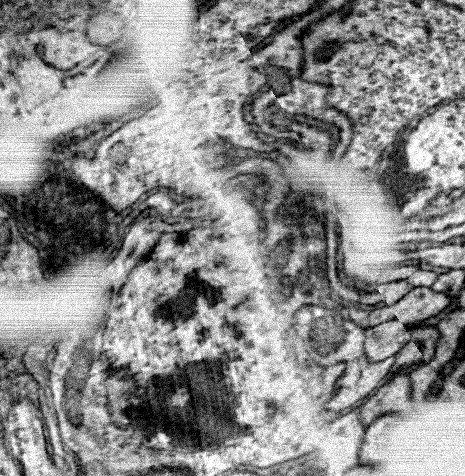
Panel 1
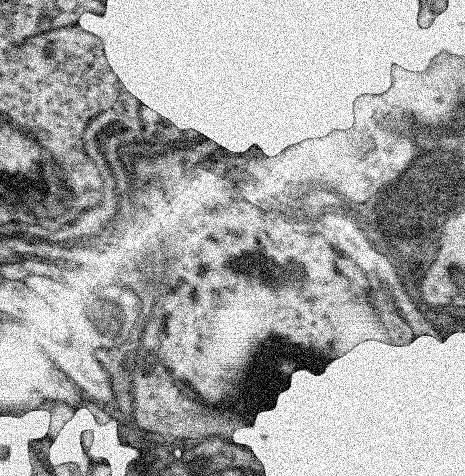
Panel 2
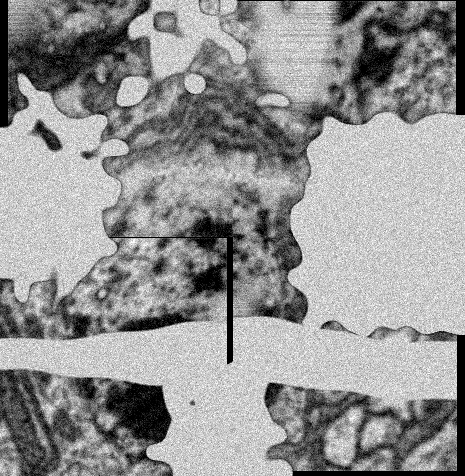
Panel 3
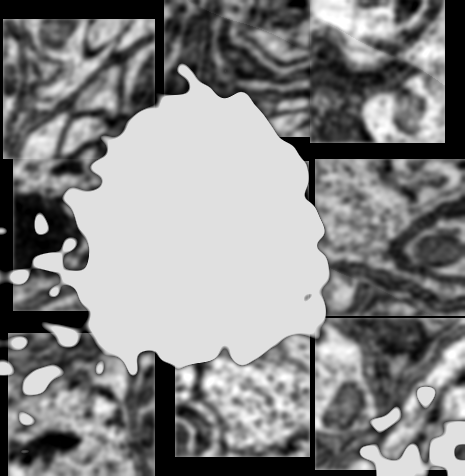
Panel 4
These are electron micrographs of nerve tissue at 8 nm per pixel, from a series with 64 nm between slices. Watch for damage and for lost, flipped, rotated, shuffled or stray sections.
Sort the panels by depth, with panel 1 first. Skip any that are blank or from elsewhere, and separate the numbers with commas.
1, 2, 4, 3

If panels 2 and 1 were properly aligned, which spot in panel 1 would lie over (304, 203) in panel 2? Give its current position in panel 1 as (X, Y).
(178, 196)

